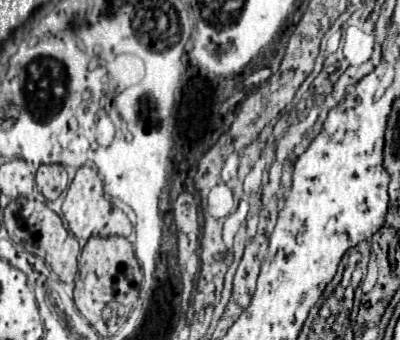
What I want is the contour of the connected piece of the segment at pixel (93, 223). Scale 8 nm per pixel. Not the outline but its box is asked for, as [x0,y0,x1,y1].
[62,166,112,242]

